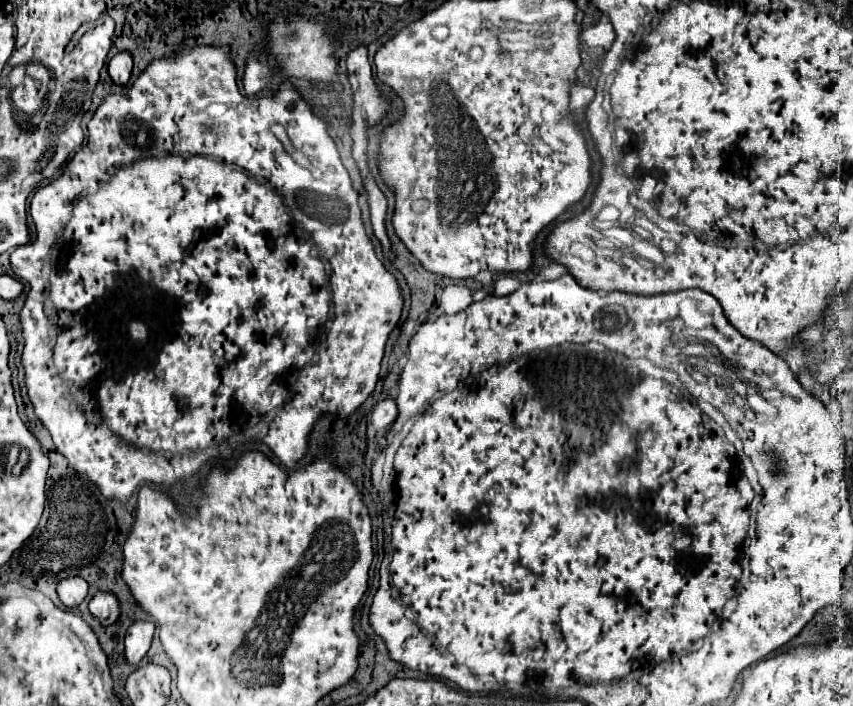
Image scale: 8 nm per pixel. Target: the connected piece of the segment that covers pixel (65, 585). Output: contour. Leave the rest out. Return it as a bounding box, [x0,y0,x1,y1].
[58,577,88,609]

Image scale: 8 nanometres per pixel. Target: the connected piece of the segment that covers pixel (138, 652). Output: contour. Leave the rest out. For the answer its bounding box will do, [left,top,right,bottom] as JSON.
[126,621,154,667]

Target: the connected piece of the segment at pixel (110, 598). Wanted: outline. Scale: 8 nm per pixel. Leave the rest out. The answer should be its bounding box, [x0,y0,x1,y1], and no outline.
[90,593,120,625]

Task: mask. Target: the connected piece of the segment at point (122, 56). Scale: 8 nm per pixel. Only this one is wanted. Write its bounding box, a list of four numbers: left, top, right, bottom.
[108,51,132,87]

